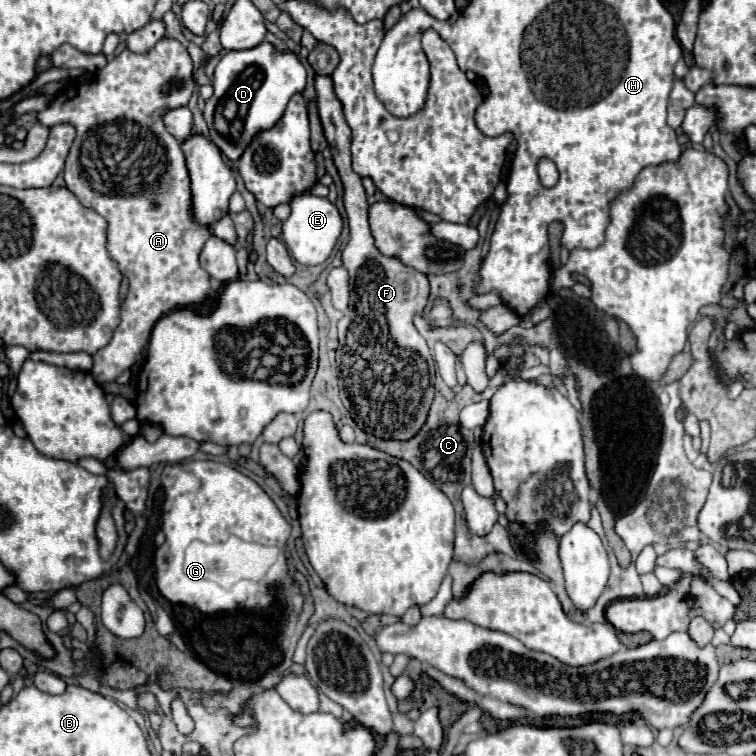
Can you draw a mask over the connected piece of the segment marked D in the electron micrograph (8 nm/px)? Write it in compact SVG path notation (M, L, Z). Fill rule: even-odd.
M266 41L246 51L228 51L214 69L214 95L204 105L204 121L212 143L226 159L238 161L256 133L266 131L280 121L290 97L300 93L304 85L306 69L292 51L280 53Z

